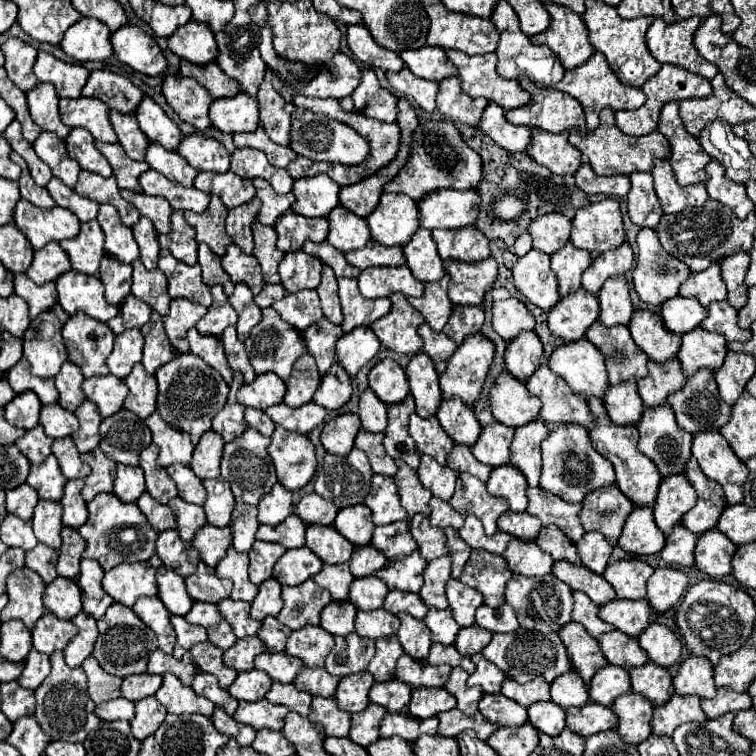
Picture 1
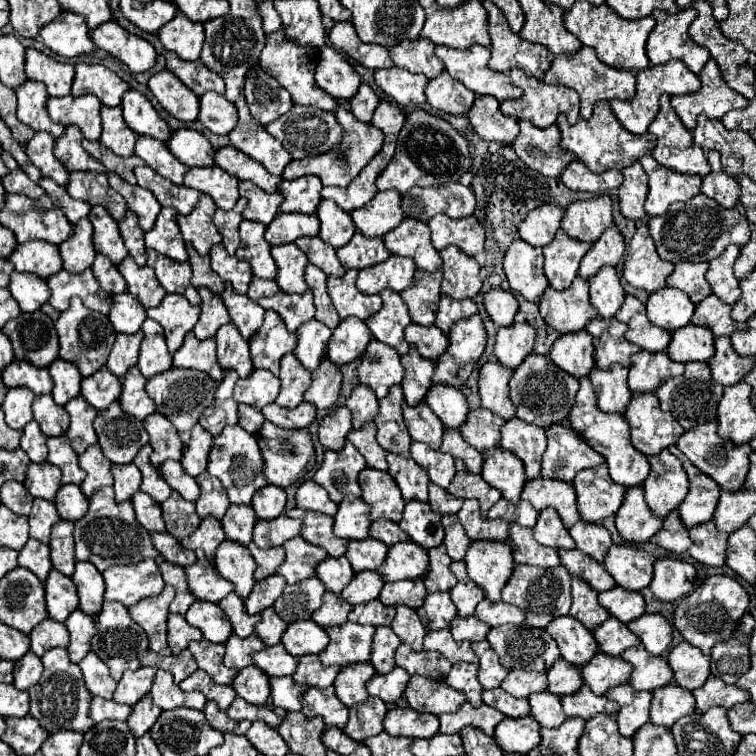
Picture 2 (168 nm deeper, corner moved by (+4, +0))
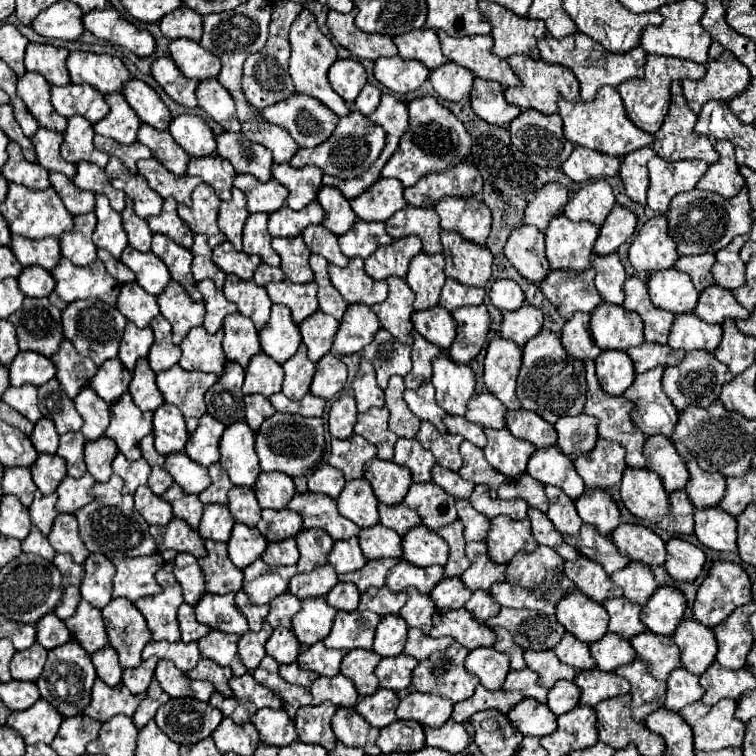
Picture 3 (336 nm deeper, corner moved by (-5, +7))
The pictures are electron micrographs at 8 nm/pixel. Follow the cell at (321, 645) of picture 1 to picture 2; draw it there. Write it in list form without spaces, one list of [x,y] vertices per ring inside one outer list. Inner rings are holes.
[[[295,621],[287,627],[283,633],[281,643],[293,657],[309,655],[309,653],[321,653],[327,647],[327,633],[323,627],[319,627],[315,621]]]

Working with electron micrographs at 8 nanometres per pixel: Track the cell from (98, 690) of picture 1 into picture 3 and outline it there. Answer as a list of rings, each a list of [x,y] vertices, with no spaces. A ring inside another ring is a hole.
[[[106,646],[106,648],[98,650],[98,652],[94,652],[92,662],[94,662],[98,678],[106,686],[118,686],[122,682],[122,668],[118,664],[118,654],[116,654],[114,648]]]

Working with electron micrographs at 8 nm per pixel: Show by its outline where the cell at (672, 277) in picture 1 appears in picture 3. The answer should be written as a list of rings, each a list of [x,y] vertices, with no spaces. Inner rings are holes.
[[[656,216],[640,228],[628,252],[628,260],[636,272],[656,272],[674,266],[678,254],[666,226],[666,218]]]

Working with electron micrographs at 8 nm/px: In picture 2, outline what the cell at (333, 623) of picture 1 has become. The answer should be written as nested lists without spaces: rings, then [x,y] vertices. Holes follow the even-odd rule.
[[[327,591],[325,597],[323,597],[323,605],[313,613],[313,621],[319,623],[321,627],[327,627],[327,625],[343,625],[347,621],[347,615],[353,607],[343,601],[339,595]]]

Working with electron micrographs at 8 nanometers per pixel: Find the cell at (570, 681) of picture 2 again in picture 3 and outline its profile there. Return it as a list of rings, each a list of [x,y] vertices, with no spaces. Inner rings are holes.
[[[564,634],[564,638],[560,640],[560,644],[554,648],[554,654],[568,666],[576,668],[576,670],[592,670],[594,660],[590,656],[588,646],[584,646],[584,642],[576,640],[572,634]]]

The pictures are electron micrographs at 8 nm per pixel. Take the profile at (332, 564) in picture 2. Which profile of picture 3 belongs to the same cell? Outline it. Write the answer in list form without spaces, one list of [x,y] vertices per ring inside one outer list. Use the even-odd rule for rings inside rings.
[[[358,538],[338,540],[332,552],[328,554],[328,564],[334,566],[336,574],[348,574],[348,572],[360,570],[366,564],[366,560],[358,546]]]

